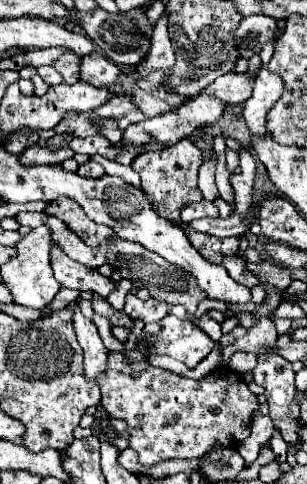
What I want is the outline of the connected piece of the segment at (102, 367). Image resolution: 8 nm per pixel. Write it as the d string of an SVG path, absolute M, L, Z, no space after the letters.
M79 310L77 316L73 316L73 324L77 330L77 340L85 352L85 376L87 380L97 382L97 376L107 372L107 354L109 350L101 342L97 328L91 320L87 320Z

